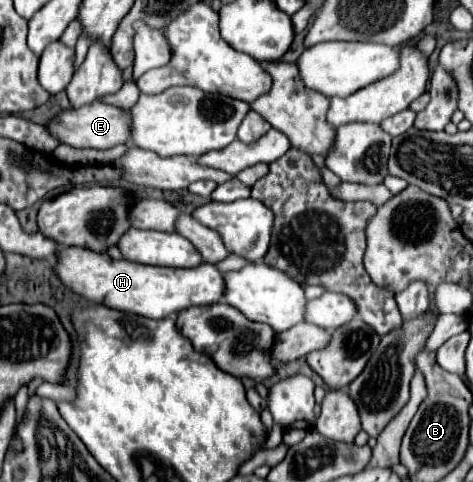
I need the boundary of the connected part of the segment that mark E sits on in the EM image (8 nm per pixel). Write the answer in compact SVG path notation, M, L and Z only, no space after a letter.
M89 103L89 107L81 109L65 109L55 115L47 125L47 131L65 145L71 147L89 147L89 149L111 149L119 143L129 141L129 113L125 109L105 105L105 103Z

